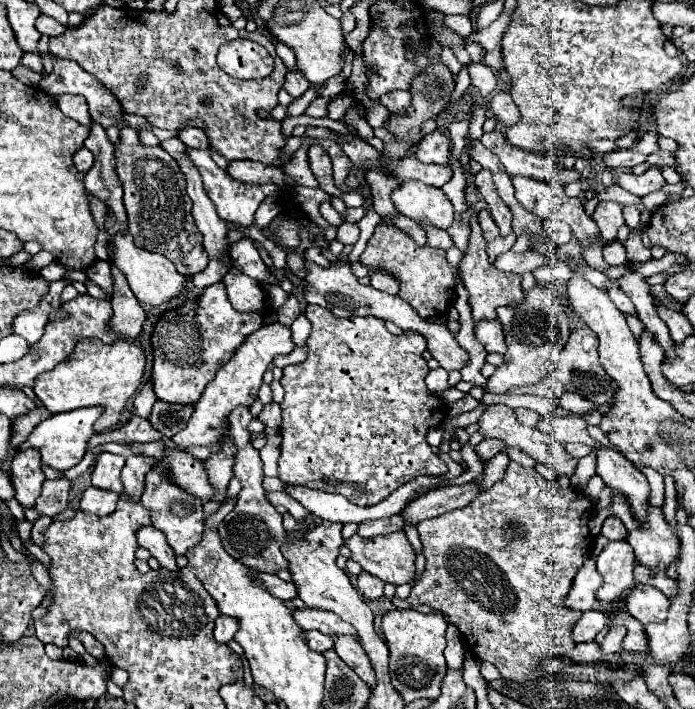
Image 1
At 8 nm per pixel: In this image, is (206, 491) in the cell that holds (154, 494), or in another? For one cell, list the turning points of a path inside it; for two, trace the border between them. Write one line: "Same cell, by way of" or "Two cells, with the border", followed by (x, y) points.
Two cells, with the border (158, 466), (167, 467), (168, 474), (173, 483), (178, 484), (180, 488), (183, 488), (183, 491), (189, 492), (204, 502)

